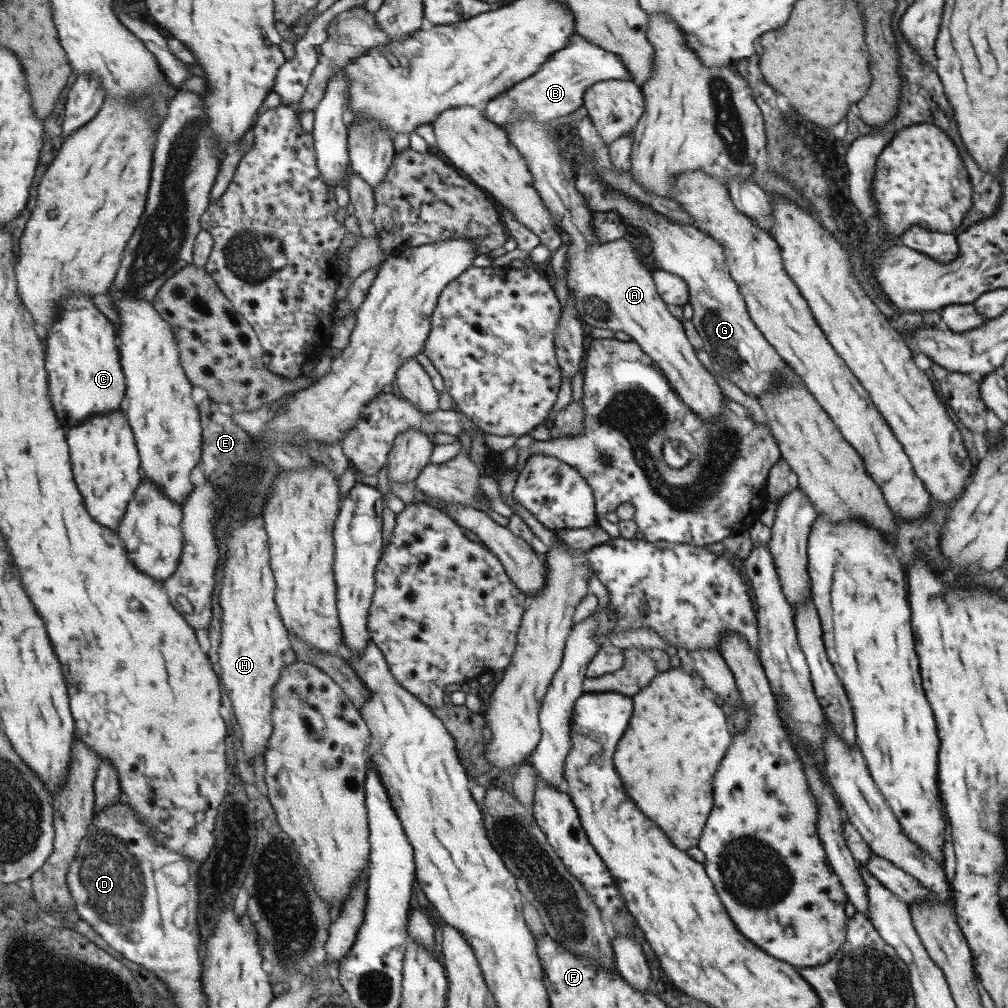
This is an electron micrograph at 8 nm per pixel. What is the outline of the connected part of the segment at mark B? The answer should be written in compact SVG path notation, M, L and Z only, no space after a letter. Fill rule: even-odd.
M575 34L571 37L569 46L553 54L539 72L491 101L484 110L484 115L503 129L522 116L530 116L538 122L549 122L553 118L569 116L584 105L585 93L594 84L613 79L629 81L633 77L628 74L621 61L614 52L609 52L589 42L584 36Z

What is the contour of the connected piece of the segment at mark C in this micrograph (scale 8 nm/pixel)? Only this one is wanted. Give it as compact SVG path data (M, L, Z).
M72 292L61 303L60 318L49 331L46 367L50 394L57 418L74 427L91 416L101 416L125 407L127 382L121 362L115 326L99 311L95 300L86 294Z

